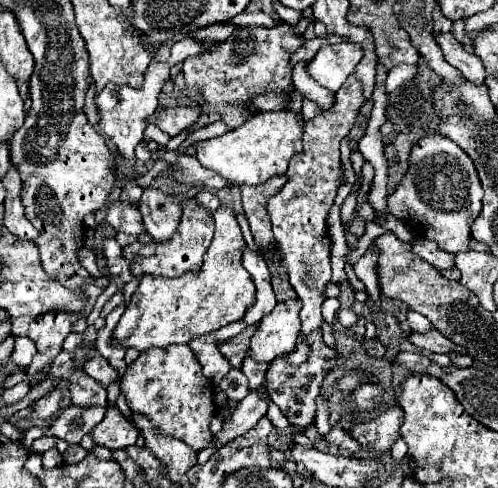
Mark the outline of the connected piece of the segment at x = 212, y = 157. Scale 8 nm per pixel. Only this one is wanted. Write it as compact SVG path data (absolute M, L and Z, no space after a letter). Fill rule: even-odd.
M288 109L284 111L266 111L254 115L248 123L238 127L236 131L228 131L222 137L214 137L208 141L194 143L196 159L206 169L218 173L228 181L228 187L242 185L262 185L272 175L284 175L288 169L288 161L294 153L302 151L302 125L296 115Z

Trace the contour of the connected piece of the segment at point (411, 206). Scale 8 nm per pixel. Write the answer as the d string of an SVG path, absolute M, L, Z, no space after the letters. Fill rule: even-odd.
M430 135L414 145L410 169L394 195L388 197L388 209L418 235L436 241L438 249L460 253L470 249L470 225L482 211L482 195L474 161L448 137Z

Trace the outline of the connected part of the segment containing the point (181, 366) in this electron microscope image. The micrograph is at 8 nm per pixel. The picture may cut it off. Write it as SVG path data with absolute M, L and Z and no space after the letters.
M168 345L162 351L152 347L140 353L120 377L120 391L130 411L148 417L160 433L180 439L194 449L210 443L210 379L204 377L188 345Z

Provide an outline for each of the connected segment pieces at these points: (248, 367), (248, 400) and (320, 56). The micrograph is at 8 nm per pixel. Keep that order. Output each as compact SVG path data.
M246 357L246 359L244 359L242 371L244 371L244 375L248 377L248 387L250 387L250 389L254 389L256 385L262 385L262 383L264 383L266 369L268 369L268 365L254 363L254 361L252 361L252 357Z
M262 385L260 391L256 393L248 393L238 403L238 409L234 411L234 415L228 421L224 421L222 431L216 435L216 441L220 443L220 447L238 435L244 435L248 429L252 429L266 415L268 401L270 401L270 395L266 385Z
M336 43L324 45L316 53L316 57L308 63L308 75L330 93L336 93L342 83L354 73L354 67L362 59L360 45L354 43Z

